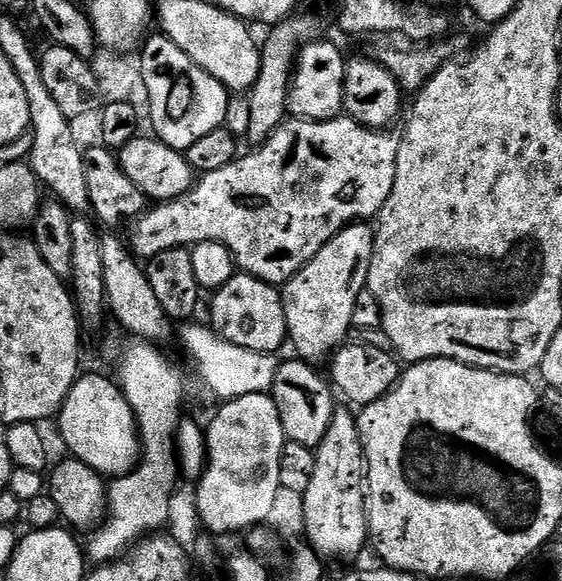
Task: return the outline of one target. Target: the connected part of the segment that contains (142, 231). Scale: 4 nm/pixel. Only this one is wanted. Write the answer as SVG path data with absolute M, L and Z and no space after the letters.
M349 117L320 120L287 118L266 138L265 143L253 148L254 152L251 155L244 156L245 154L243 154L241 157L235 158L233 163L224 165L224 169L212 169L205 172L194 186L180 197L159 202L143 211L137 219L133 220L132 226L129 228L129 230L131 229L130 239L128 238L129 250L139 260L148 261L152 257L156 257L156 253L164 253L164 249L173 247L189 249L200 241L220 241L220 245L227 247L234 255L239 272L256 277L265 283L285 285L292 276L300 273L300 269L304 265L308 265L308 261L312 261L312 257L316 257L316 253L320 253L320 249L324 249L324 245L328 245L328 241L332 241L332 237L339 235L350 224L373 220L382 212L384 201L388 201L388 193L392 193L392 185L396 181L396 153L398 152L399 136L397 134L389 135L390 133L386 129L363 127L362 124Z

